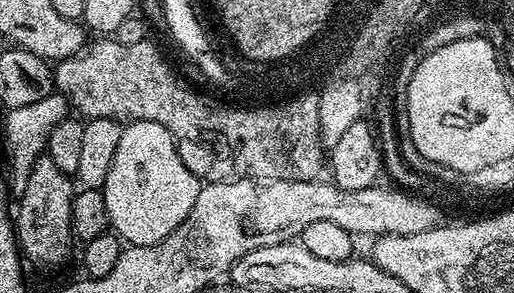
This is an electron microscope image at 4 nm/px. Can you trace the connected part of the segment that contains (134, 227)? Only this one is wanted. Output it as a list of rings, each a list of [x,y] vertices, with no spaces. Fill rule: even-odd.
[[[127,123],[102,189],[109,225],[129,245],[153,245],[189,216],[201,187],[200,178],[182,162],[176,141],[161,123]]]

